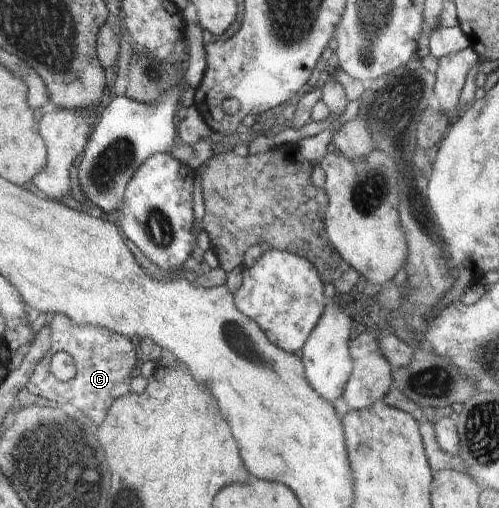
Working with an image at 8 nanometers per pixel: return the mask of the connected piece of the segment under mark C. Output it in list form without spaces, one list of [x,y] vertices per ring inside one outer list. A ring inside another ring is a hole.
[[[62,313],[54,315],[50,329],[50,349],[36,365],[34,373],[25,385],[26,389],[36,400],[64,406],[70,404],[78,411],[86,413],[92,419],[94,427],[102,425],[112,402],[131,392],[131,373],[138,358],[135,345],[126,335],[102,326],[76,324]],[[60,351],[69,353],[76,366],[76,375],[66,382],[60,381],[50,372],[51,359]]]

